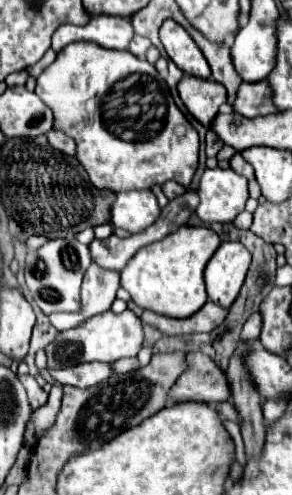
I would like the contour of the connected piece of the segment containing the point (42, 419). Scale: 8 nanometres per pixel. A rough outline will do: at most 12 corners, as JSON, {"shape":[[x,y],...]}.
{"shape":[[54,385],[48,403],[33,411],[24,444],[33,445],[54,425],[62,385]]}

